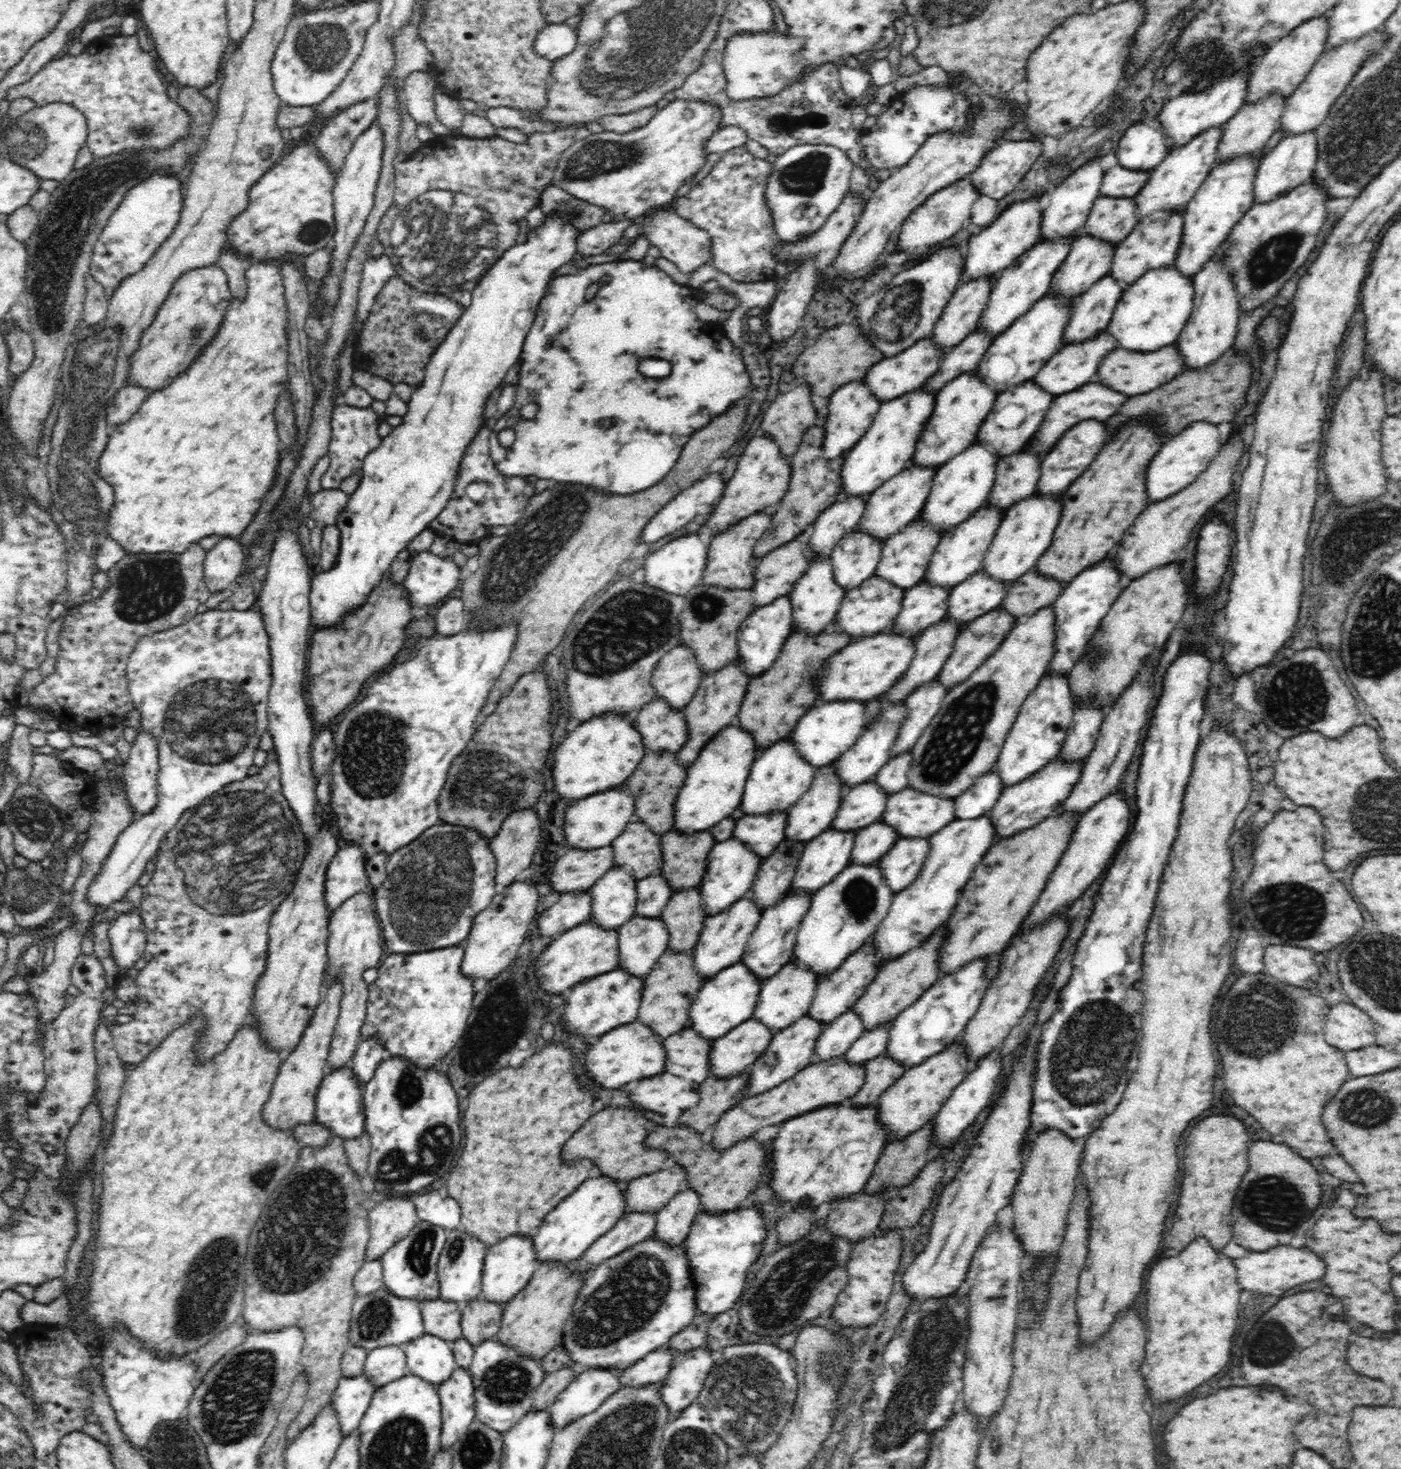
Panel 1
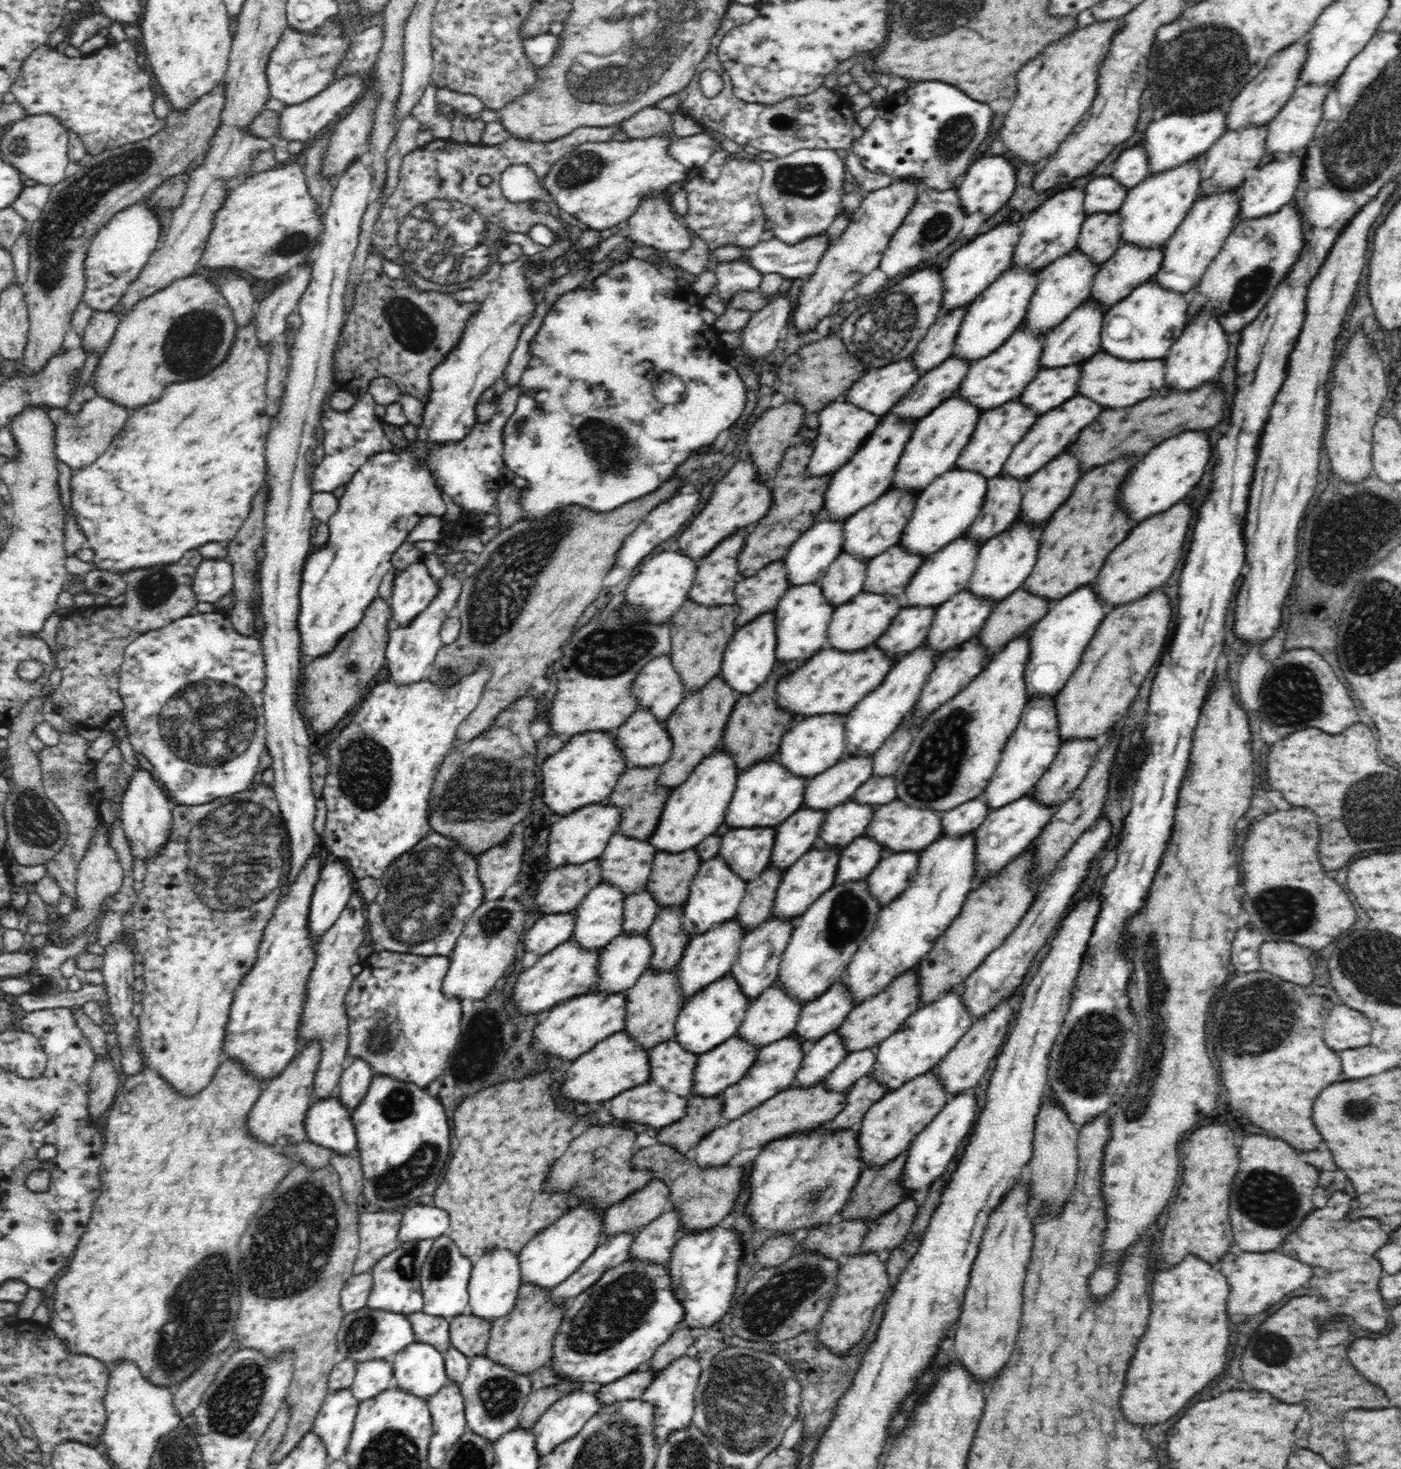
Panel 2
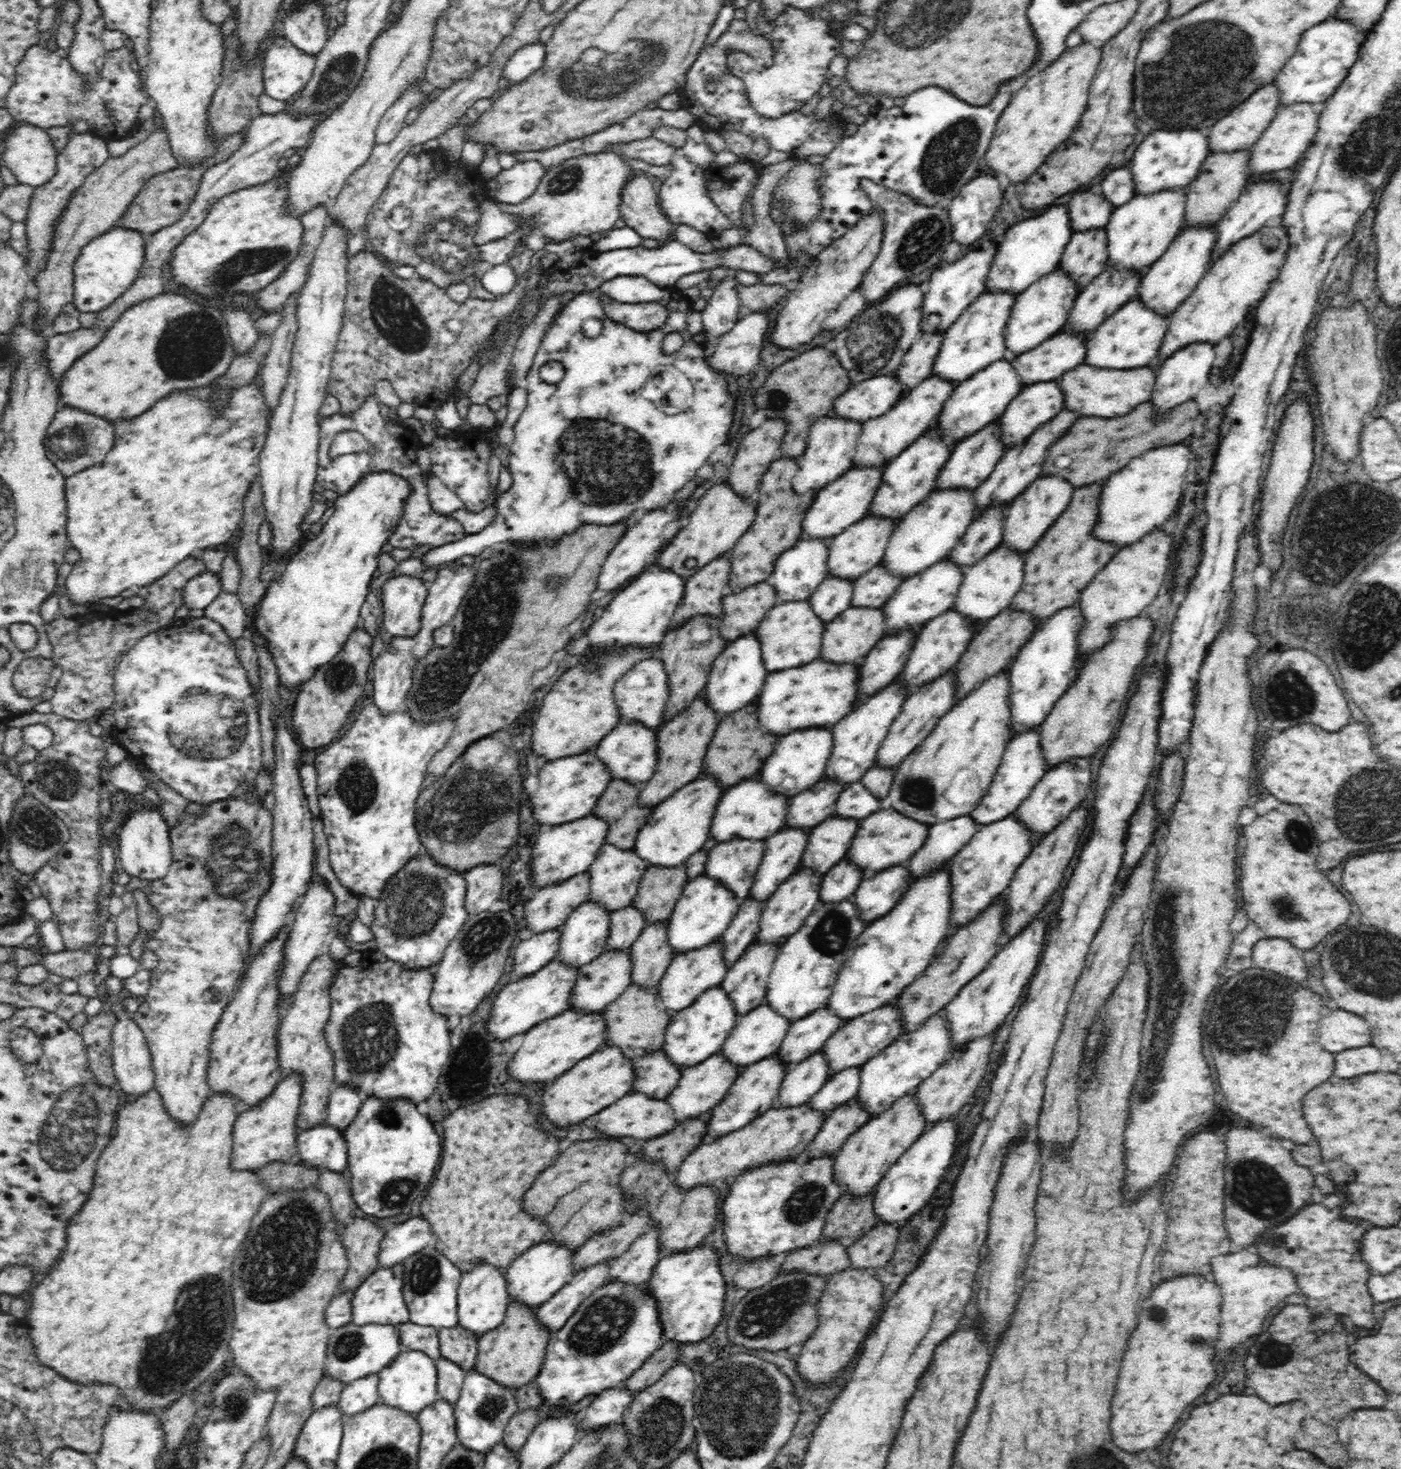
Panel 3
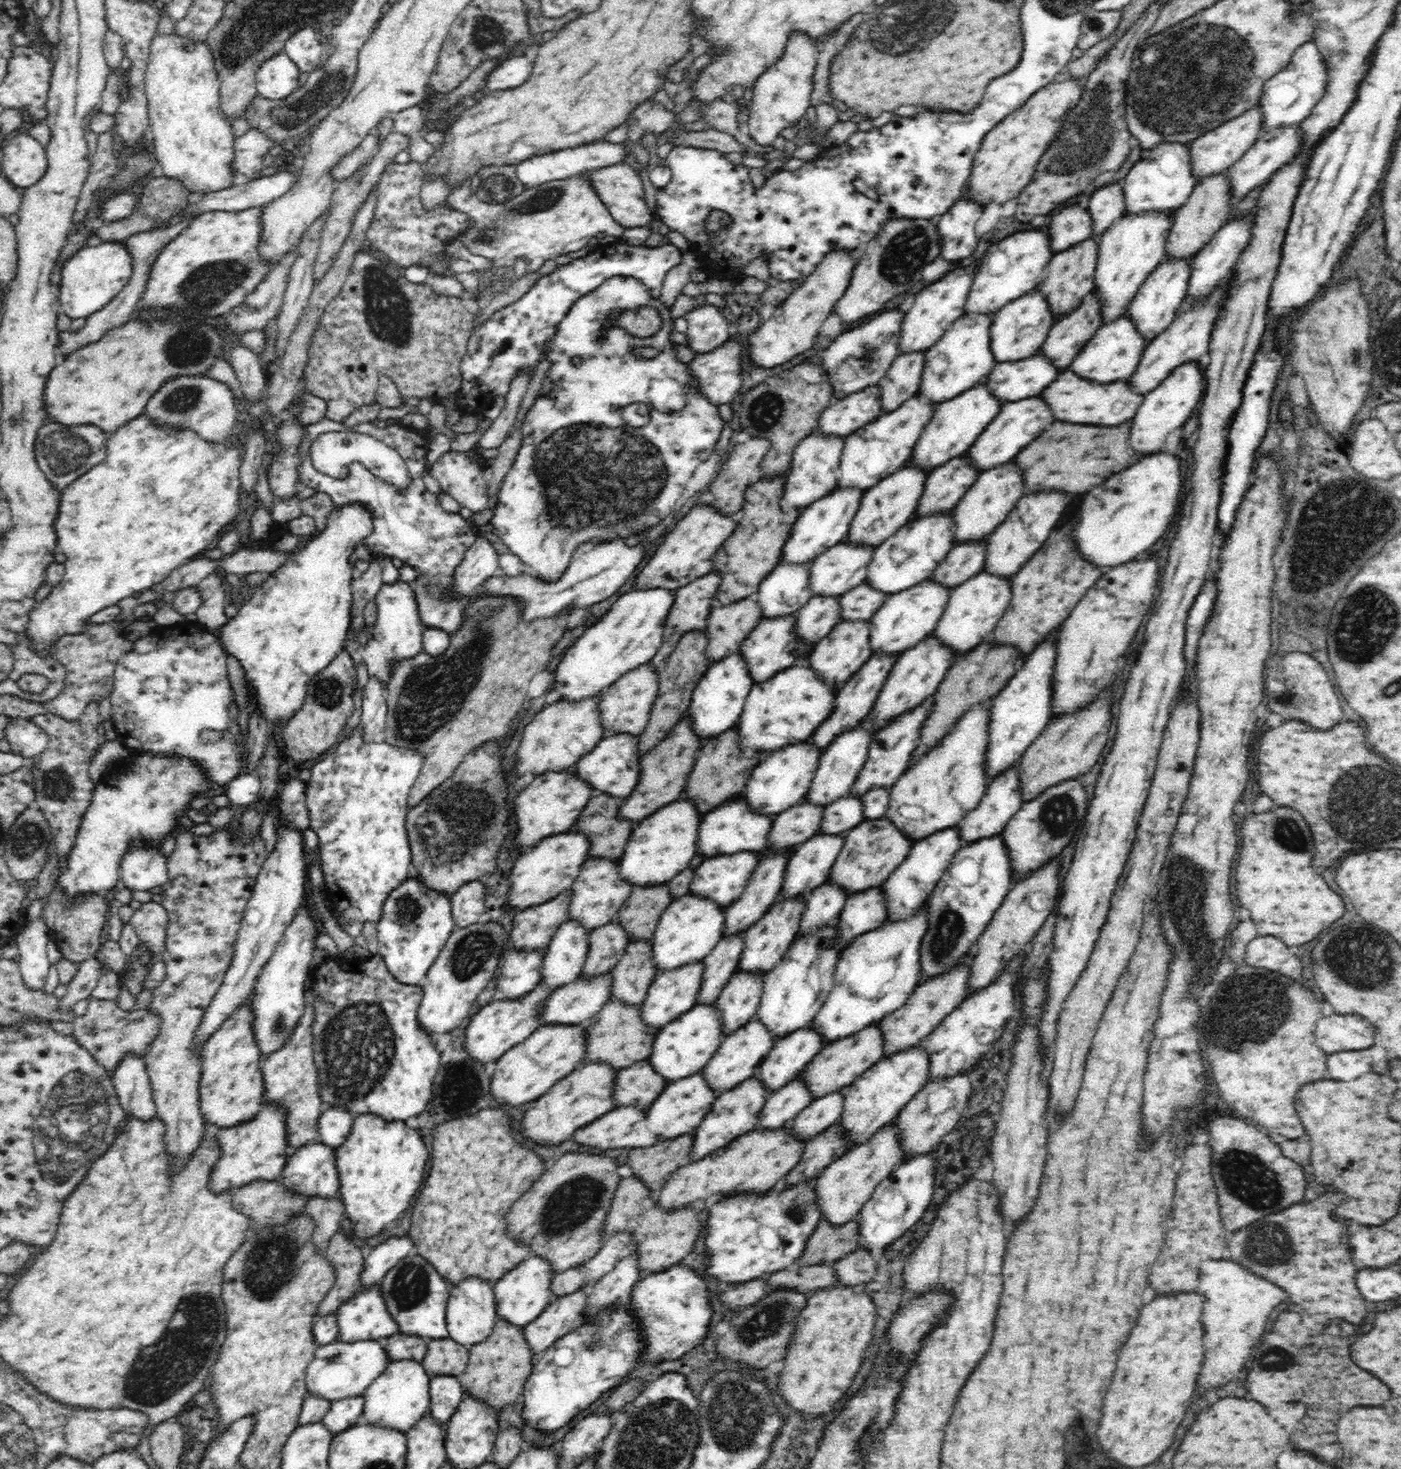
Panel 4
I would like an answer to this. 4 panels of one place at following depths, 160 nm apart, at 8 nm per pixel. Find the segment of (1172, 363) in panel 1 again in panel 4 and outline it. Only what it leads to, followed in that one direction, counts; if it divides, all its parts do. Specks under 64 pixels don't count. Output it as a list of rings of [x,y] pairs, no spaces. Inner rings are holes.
[[[1068,368],[1058,373],[1054,382],[1041,392],[1041,398],[1052,410],[1056,421],[1092,426],[1118,426],[1131,420],[1144,400],[1144,394],[1138,394],[1131,389],[1128,379],[1116,380],[1108,384],[1086,382],[1086,380]]]

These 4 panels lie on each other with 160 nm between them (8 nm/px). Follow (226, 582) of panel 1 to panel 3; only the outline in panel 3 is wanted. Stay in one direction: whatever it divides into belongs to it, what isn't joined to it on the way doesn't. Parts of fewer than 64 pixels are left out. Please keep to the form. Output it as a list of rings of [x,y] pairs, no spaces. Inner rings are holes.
[[[206,570],[202,574],[198,574],[198,576],[192,578],[192,580],[189,580],[186,586],[184,586],[184,606],[191,610],[204,610],[215,602],[221,590],[222,585],[219,574]]]

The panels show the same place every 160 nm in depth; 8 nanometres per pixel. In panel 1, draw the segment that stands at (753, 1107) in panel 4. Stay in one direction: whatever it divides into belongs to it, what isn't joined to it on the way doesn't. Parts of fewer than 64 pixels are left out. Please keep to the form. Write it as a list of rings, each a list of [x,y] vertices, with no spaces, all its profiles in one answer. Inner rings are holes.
[[[804,1015],[790,1027],[784,1027],[784,1030],[775,1032],[771,1044],[748,1068],[750,1082],[746,1088],[745,1098],[772,1090],[773,1087],[779,1086],[786,1079],[798,1074],[802,1068],[814,1062],[814,1045],[826,1025],[823,1020]]]

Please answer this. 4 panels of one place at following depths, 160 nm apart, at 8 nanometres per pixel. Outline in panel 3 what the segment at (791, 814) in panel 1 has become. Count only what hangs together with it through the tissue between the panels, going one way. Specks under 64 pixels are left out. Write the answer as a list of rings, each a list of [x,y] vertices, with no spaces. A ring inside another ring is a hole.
[[[786,827],[765,839],[764,854],[749,896],[764,904],[800,868],[810,830]]]

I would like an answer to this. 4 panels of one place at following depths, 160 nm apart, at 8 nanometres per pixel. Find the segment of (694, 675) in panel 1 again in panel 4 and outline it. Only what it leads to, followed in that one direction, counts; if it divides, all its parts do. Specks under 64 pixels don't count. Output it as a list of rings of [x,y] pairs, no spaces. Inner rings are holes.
[[[647,663],[618,678],[599,695],[599,717],[606,735],[639,735],[650,720],[650,711],[658,694],[659,675]]]

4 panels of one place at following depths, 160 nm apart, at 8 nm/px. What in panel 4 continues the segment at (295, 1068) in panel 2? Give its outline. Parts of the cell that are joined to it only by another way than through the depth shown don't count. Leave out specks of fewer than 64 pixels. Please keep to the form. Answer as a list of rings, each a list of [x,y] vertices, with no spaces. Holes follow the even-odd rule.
[[[265,1102],[253,1119],[238,1126],[220,1128],[215,1139],[219,1142],[220,1158],[212,1167],[208,1181],[211,1190],[231,1190],[256,1180],[277,1180],[287,1165],[290,1146],[287,1144],[287,1112],[283,1106]]]

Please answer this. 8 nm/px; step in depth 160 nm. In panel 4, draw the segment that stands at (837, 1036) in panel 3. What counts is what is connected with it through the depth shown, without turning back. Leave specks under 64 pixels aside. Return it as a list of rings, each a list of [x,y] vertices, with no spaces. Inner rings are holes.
[[[873,1023],[873,1026],[858,1030],[856,1034],[827,1043],[812,1059],[812,1062],[807,1064],[802,1075],[813,1099],[843,1092],[856,1082],[860,1074],[864,1074],[868,1068],[872,1068],[876,1062],[884,1058],[883,1034],[879,1027],[880,1023]]]

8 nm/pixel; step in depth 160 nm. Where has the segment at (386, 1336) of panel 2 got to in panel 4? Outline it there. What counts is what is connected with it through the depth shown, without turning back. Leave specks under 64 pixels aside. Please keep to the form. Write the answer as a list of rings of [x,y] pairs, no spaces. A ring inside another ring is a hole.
[[[338,1337],[324,1346],[318,1346],[315,1357],[306,1369],[307,1394],[330,1401],[360,1396],[376,1378],[386,1370],[389,1358],[384,1350],[383,1341],[378,1339],[342,1342]]]

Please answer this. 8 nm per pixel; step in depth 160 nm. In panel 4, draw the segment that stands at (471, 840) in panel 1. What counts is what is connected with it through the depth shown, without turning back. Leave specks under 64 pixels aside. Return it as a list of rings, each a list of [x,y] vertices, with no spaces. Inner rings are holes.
[[[413,871],[388,895],[382,918],[376,923],[379,955],[390,975],[404,985],[420,985],[430,966],[439,958],[456,926],[452,918],[451,897],[430,890]]]

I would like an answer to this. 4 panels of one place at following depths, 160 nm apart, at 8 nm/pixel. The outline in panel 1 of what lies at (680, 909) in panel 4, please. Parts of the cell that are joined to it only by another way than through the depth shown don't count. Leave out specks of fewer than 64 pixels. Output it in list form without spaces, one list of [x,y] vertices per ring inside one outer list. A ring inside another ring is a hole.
[[[732,836],[716,843],[707,858],[707,869],[698,886],[705,914],[712,916],[732,906],[737,899],[749,895],[762,862],[762,855],[758,855],[758,851],[742,839]]]

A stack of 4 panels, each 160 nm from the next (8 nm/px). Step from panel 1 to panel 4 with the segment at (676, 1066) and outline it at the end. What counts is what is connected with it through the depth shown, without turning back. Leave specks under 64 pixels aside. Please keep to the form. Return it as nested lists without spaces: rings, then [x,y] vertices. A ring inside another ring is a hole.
[[[649,1059],[634,1062],[630,1068],[618,1072],[613,1103],[647,1109],[666,1086],[668,1081],[652,1068]]]

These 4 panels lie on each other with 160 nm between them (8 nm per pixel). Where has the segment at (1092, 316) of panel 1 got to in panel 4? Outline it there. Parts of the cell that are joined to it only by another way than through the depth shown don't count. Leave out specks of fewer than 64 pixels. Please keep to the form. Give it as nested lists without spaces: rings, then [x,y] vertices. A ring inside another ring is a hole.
[[[1040,353],[1016,362],[998,362],[984,381],[1001,402],[1018,402],[1040,395],[1058,373]]]

